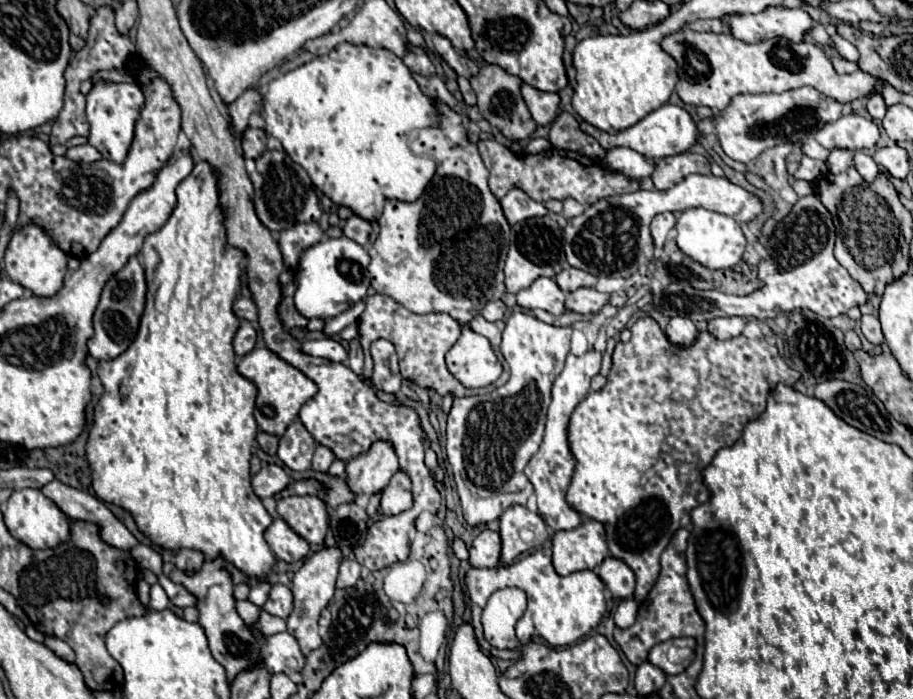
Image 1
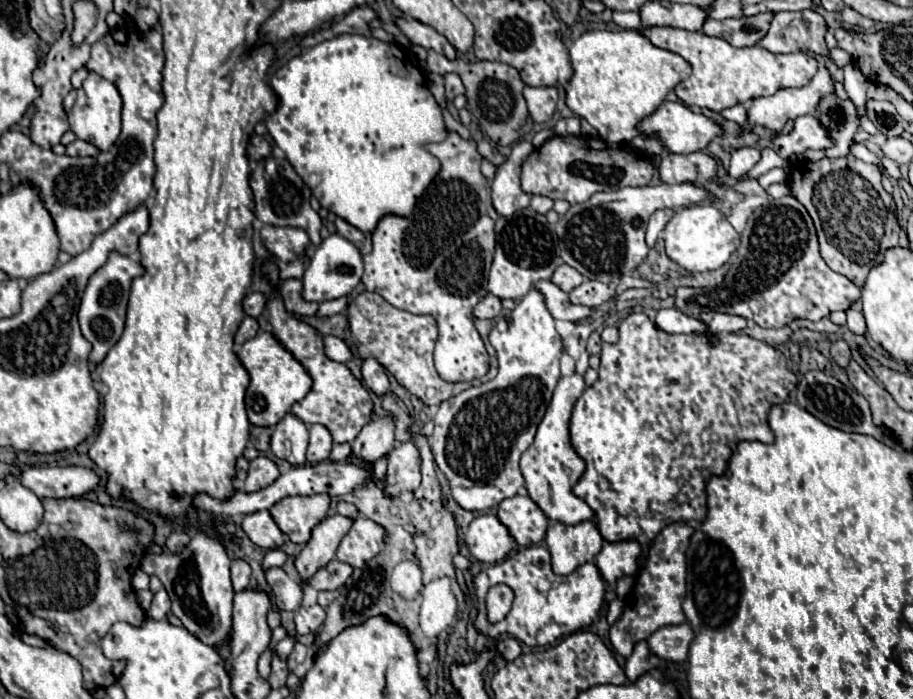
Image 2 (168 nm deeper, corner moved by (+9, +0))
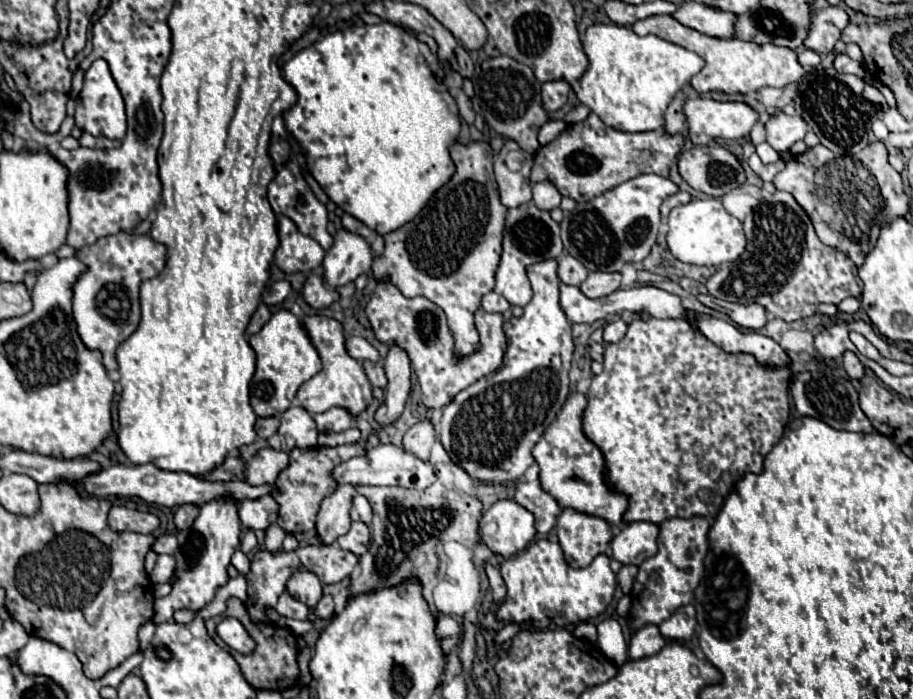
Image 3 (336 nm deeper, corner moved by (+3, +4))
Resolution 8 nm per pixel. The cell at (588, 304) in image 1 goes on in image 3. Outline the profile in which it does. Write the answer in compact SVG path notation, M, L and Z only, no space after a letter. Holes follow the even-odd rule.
M590 272L588 278L580 284L582 294L588 298L602 298L616 290L620 290L620 274L606 274L606 272Z

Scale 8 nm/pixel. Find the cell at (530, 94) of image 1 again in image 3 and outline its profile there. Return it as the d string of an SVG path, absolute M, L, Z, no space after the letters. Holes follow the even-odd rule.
M564 80L558 82L544 82L542 84L542 106L546 112L560 110L568 100L570 84Z

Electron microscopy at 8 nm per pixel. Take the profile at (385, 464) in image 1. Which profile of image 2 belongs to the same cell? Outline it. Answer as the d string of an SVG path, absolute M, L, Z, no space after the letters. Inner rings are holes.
M384 416L374 418L360 430L352 452L362 460L376 462L380 456L386 456L394 448L394 444L394 422L390 416Z

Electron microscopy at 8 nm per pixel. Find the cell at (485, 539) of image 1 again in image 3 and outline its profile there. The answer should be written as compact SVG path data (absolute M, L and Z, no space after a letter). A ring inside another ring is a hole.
M498 500L480 520L482 542L498 556L512 556L524 550L536 536L534 516L514 500Z

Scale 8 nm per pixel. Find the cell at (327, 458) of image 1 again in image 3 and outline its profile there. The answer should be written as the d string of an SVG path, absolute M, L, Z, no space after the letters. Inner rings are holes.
M332 408L328 412L316 414L314 422L318 426L318 432L328 432L328 434L344 432L344 430L352 428L352 424L354 424L352 416L344 408Z

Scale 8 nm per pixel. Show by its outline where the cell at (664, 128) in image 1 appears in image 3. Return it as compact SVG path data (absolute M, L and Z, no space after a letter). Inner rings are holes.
M712 98L686 100L682 106L682 112L688 124L688 138L694 146L706 146L710 140L716 140L716 138L722 138L722 140L742 138L752 130L754 122L758 122L758 114L750 106L738 104L738 102L716 102Z

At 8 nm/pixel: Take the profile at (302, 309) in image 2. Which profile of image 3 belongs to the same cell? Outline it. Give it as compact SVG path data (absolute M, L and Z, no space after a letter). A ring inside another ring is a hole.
M308 274L304 280L304 288L302 288L302 296L306 300L306 304L310 304L312 308L326 308L332 302L338 300L338 292L330 290L324 286L322 276L320 274Z

